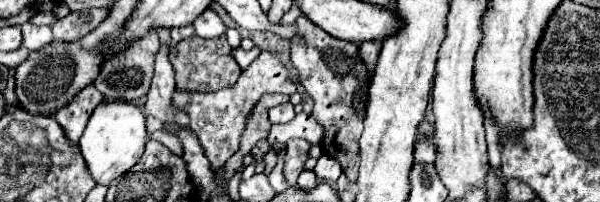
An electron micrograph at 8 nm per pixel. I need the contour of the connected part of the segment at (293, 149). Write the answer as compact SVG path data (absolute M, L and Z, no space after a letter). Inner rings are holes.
M289 139L287 141L287 153L285 153L285 179L295 185L299 173L303 171L303 165L307 161L311 143L305 139Z

